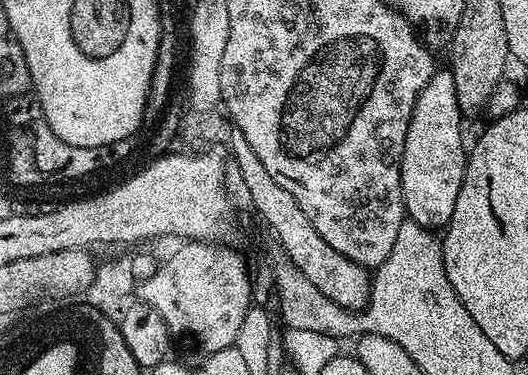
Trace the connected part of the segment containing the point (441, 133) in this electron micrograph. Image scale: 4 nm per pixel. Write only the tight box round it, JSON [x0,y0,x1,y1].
[402,69,468,229]

